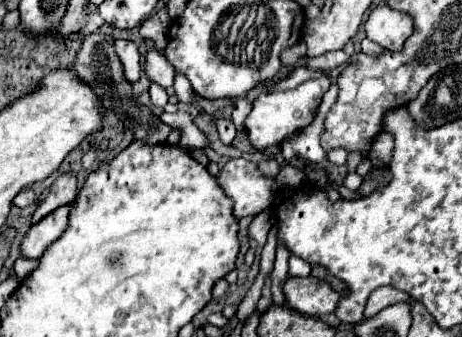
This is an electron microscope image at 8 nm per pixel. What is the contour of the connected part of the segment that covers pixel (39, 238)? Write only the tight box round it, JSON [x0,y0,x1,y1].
[20,205,70,259]

